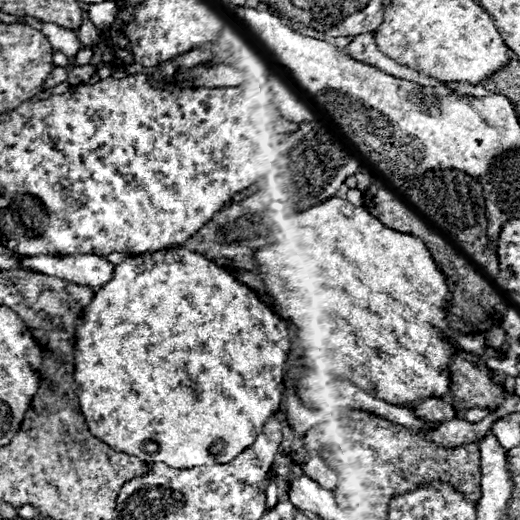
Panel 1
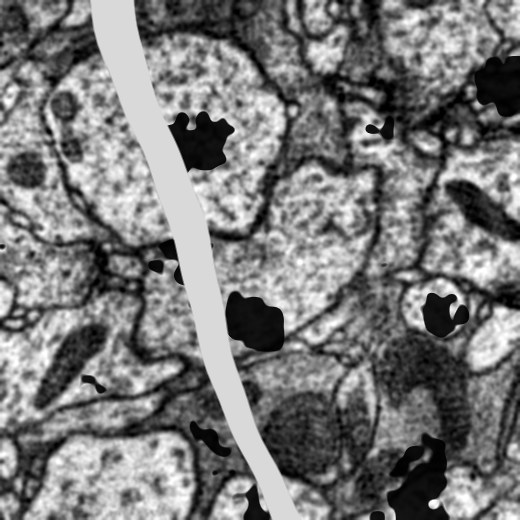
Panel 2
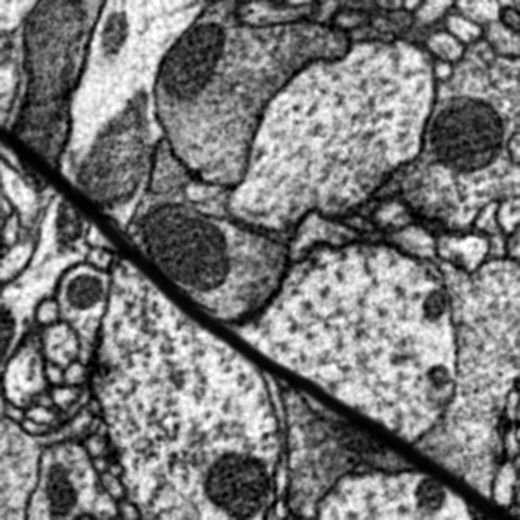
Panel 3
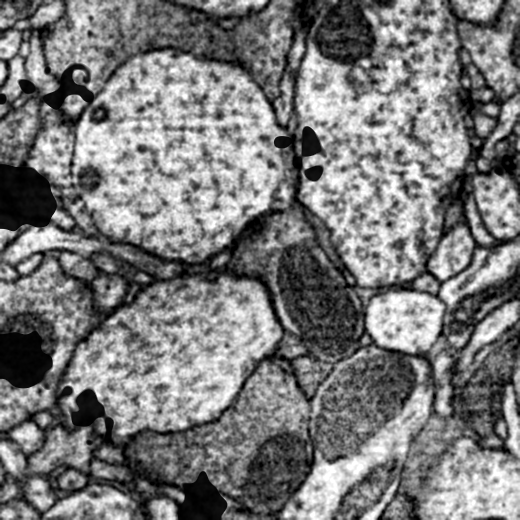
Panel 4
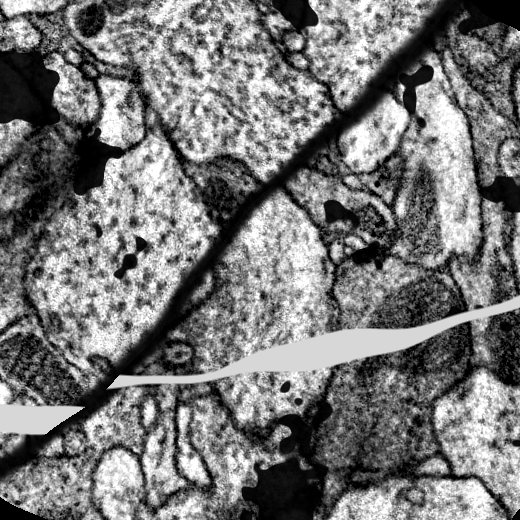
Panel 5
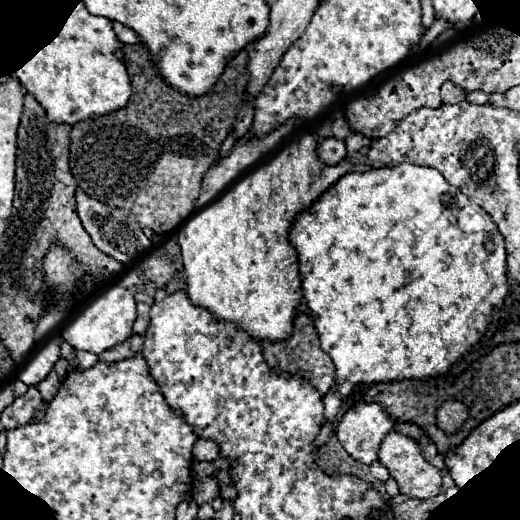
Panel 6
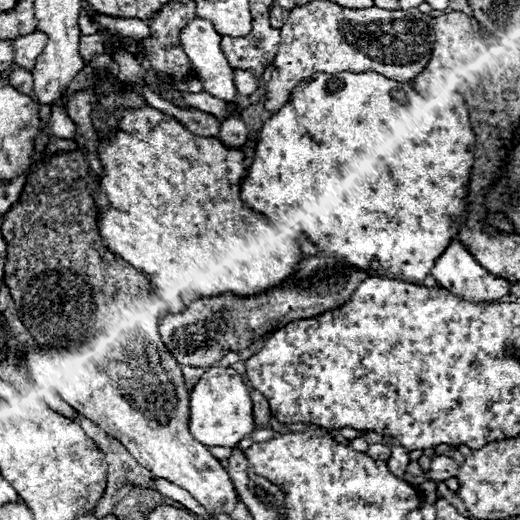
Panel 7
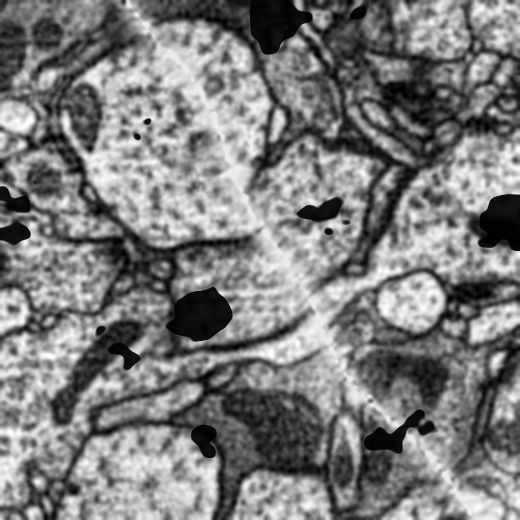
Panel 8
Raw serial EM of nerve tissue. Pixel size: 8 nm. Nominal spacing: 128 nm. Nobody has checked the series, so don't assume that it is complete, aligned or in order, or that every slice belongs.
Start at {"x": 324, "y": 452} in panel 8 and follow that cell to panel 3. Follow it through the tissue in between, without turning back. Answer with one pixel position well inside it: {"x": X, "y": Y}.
{"x": 212, "y": 85}

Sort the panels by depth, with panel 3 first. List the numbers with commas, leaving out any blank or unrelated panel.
3, 4, 1, 7, 5, 6, 2, 8

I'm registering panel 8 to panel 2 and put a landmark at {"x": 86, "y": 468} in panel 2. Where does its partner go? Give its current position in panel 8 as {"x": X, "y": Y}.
{"x": 110, "y": 469}

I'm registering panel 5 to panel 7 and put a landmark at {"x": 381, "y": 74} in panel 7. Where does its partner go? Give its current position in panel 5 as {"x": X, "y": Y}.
{"x": 61, "y": 349}

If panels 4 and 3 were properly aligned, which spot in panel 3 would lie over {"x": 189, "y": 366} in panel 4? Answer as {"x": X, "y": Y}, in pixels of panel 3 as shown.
{"x": 301, "y": 146}

